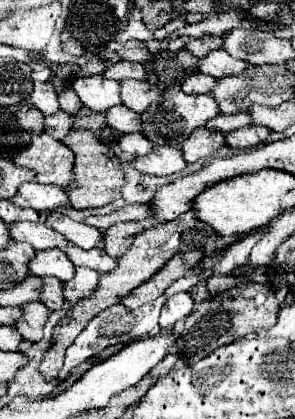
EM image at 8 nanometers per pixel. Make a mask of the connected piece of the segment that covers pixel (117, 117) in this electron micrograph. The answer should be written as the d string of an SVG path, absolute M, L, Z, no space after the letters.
M114 106L110 112L106 112L106 118L118 132L140 132L140 114L126 106Z

